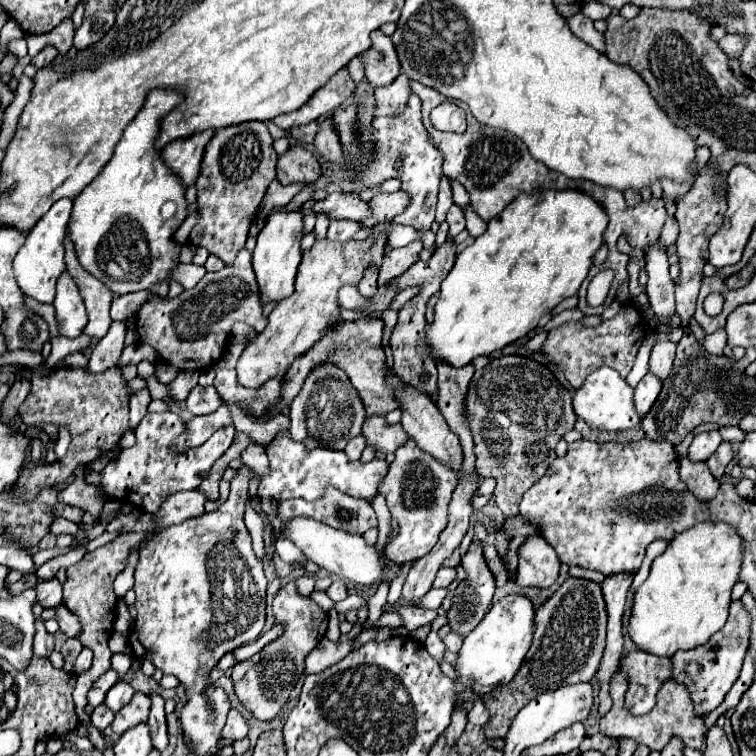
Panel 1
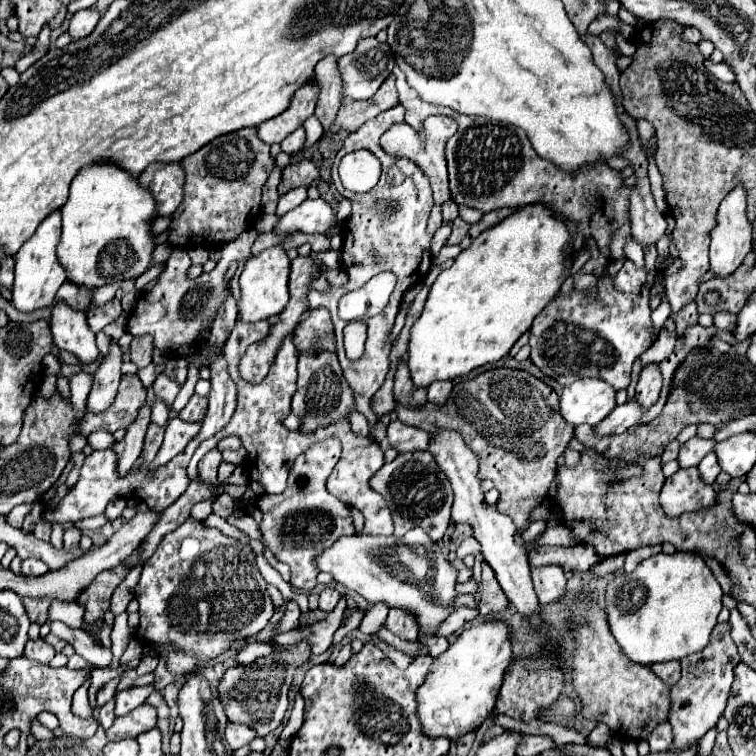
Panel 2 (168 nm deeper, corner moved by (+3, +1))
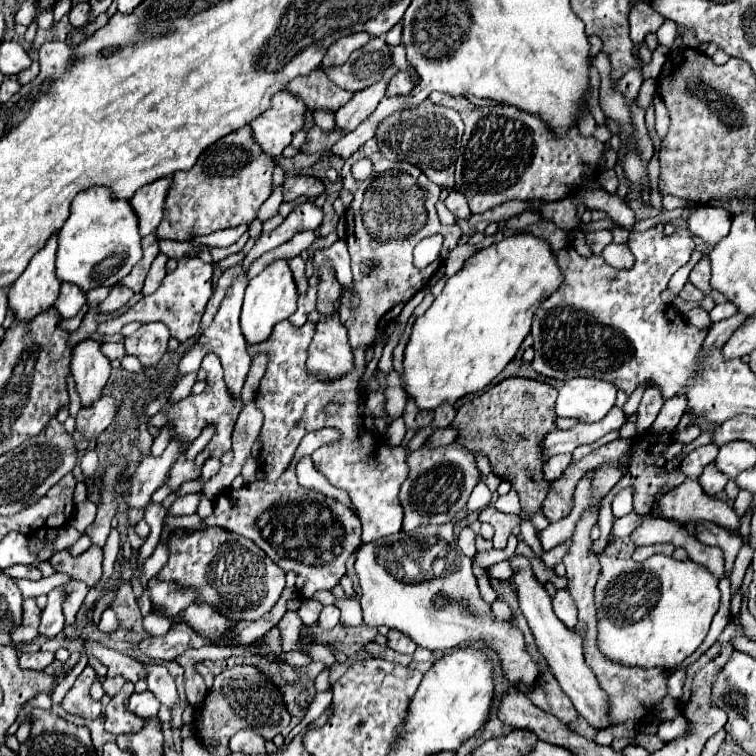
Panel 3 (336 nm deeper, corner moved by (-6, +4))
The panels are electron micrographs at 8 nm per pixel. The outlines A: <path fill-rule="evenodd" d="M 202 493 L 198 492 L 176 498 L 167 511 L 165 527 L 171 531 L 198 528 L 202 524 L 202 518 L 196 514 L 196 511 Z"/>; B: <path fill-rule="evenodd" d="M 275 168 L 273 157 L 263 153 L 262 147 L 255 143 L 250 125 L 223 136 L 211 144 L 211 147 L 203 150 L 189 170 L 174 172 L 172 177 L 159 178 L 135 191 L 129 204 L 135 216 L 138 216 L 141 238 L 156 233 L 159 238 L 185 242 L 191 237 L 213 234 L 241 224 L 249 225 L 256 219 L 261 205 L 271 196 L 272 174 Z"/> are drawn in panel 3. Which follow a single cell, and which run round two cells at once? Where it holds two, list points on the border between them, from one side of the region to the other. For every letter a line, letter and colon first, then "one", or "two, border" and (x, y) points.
A: two, border (195, 514), (181, 515), (167, 516)
B: two, border (172, 177), (166, 193), (162, 218), (155, 230), (156, 232)

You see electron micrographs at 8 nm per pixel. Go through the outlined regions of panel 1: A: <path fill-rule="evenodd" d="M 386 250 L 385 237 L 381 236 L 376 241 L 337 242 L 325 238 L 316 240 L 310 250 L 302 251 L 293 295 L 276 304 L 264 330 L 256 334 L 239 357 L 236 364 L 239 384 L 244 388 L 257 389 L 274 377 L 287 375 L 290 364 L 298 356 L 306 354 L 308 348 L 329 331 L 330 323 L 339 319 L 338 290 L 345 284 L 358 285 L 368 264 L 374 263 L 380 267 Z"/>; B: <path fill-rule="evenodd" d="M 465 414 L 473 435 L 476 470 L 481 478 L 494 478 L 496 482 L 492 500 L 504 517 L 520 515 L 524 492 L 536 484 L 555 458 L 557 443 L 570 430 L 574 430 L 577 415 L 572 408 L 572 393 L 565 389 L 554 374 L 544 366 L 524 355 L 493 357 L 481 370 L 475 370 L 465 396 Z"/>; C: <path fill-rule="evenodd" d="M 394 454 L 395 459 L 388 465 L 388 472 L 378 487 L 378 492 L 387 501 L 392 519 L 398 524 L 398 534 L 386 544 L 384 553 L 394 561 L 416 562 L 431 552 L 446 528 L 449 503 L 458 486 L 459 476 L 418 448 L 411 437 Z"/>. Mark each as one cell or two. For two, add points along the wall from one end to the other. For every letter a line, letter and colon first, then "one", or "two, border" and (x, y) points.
A: one
B: one
C: one

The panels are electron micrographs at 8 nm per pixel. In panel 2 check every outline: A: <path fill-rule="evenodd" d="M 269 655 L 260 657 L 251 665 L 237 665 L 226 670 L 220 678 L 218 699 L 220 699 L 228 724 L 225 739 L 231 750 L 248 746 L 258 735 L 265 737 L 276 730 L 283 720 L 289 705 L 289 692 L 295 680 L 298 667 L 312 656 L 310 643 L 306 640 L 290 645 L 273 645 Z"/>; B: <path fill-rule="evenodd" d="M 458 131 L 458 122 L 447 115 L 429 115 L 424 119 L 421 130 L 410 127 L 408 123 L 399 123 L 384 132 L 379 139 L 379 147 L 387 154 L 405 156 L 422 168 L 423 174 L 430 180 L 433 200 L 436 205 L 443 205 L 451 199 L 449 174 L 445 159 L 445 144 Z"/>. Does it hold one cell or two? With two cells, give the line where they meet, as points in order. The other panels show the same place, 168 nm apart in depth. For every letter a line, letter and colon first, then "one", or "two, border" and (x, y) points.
A: two, border (229, 722), (246, 723), (257, 734)
B: one

